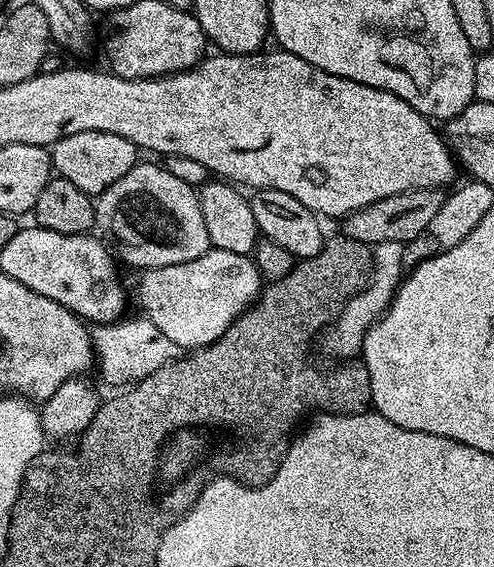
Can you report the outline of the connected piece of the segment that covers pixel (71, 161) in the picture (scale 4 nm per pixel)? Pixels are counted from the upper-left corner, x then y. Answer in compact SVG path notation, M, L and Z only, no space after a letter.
M77 131L77 135L65 135L50 146L49 152L54 172L73 183L73 187L92 195L113 187L137 163L137 146L129 139L121 139L121 135L109 135L109 131Z

